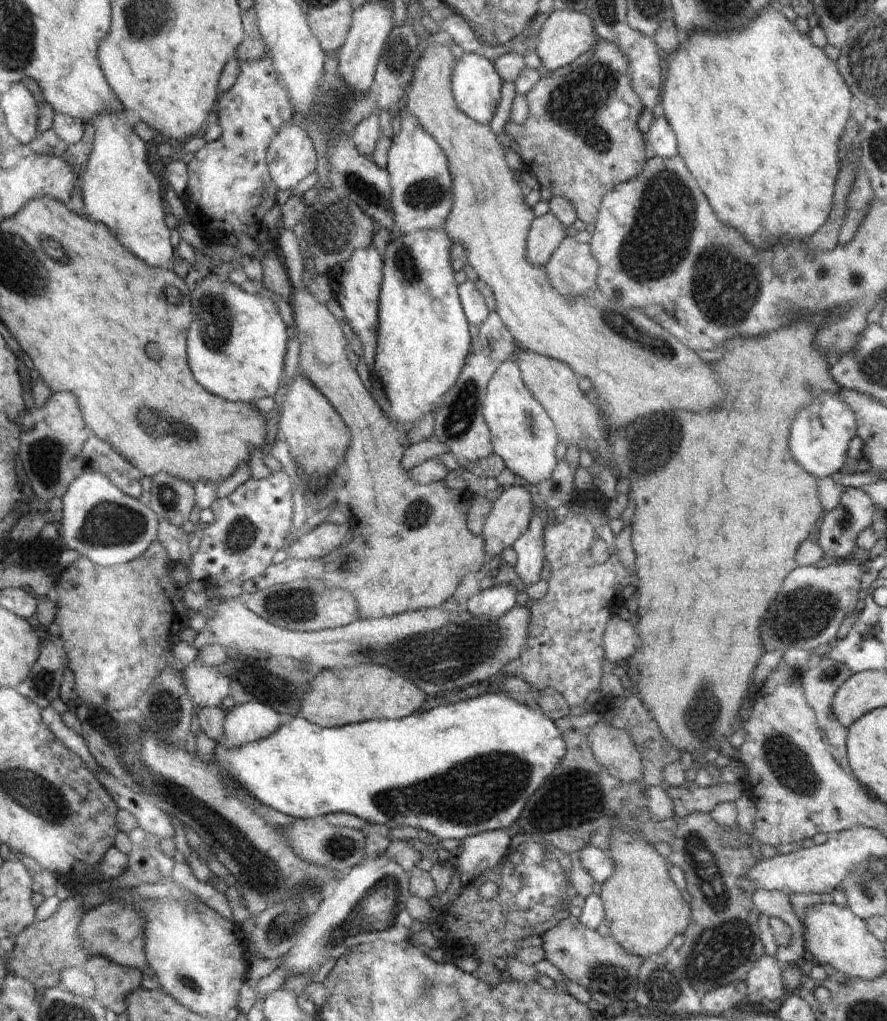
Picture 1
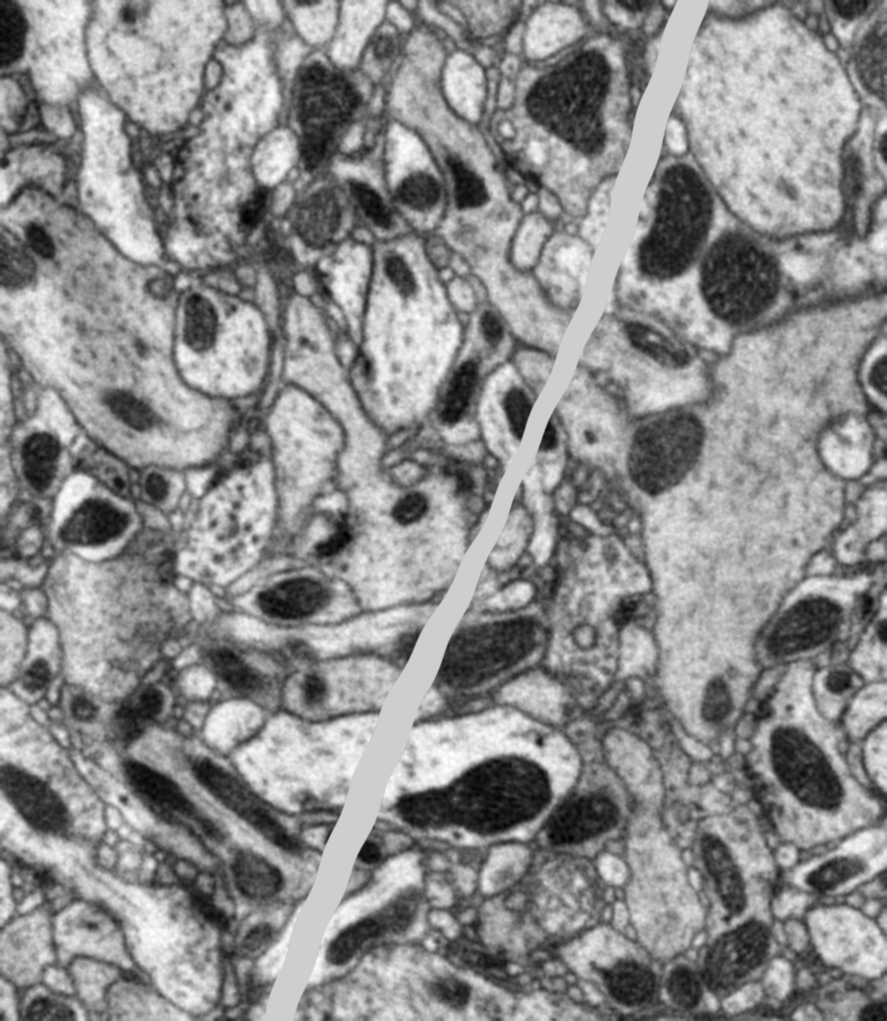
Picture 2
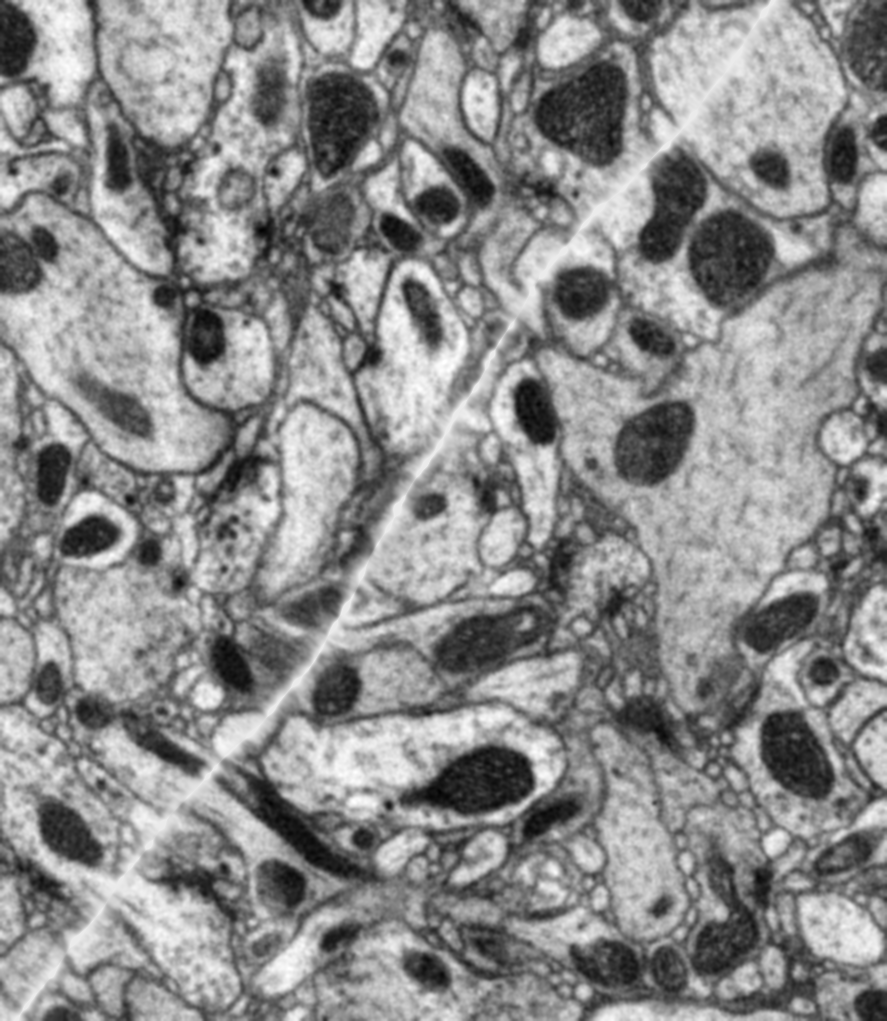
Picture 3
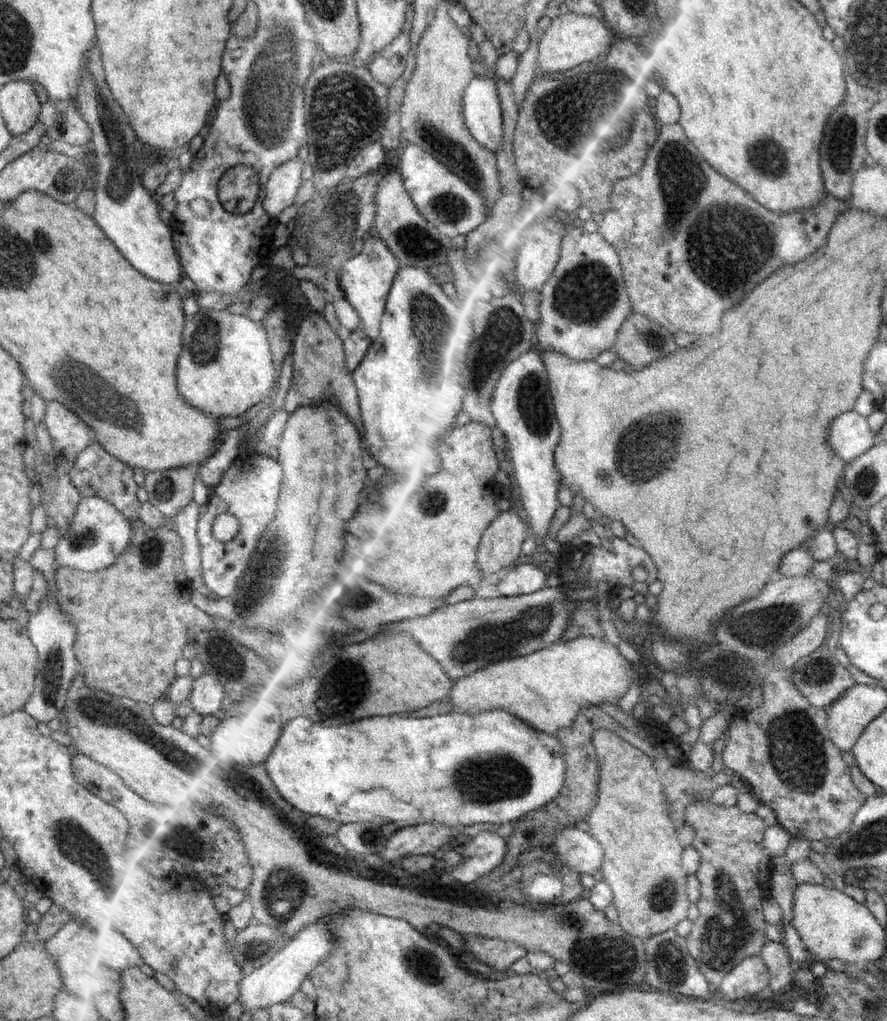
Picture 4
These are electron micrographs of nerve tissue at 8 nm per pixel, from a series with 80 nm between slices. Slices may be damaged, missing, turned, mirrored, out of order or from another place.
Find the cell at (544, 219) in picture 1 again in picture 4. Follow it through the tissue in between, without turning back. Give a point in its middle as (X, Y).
(536, 263)

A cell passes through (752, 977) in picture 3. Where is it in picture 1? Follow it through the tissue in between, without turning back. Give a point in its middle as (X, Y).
(716, 1003)

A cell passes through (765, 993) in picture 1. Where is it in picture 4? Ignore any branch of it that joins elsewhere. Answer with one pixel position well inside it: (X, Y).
(775, 954)

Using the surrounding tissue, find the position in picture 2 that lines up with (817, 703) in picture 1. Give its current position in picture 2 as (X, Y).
(831, 708)

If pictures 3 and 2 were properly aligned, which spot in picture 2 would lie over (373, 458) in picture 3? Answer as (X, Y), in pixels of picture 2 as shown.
(364, 448)

